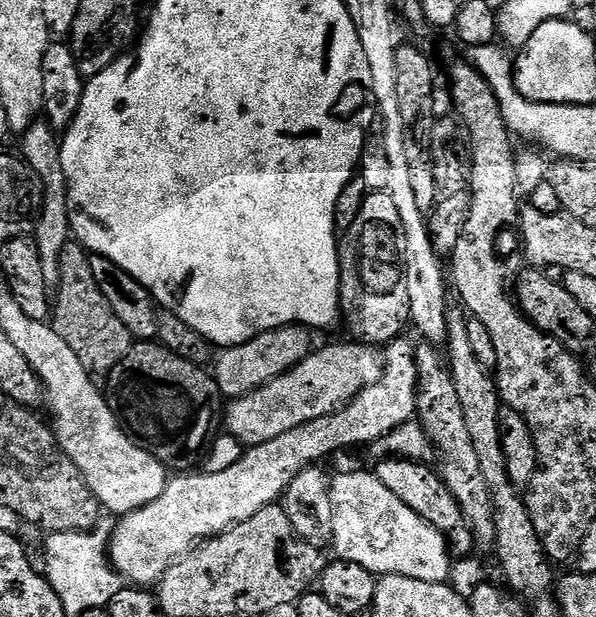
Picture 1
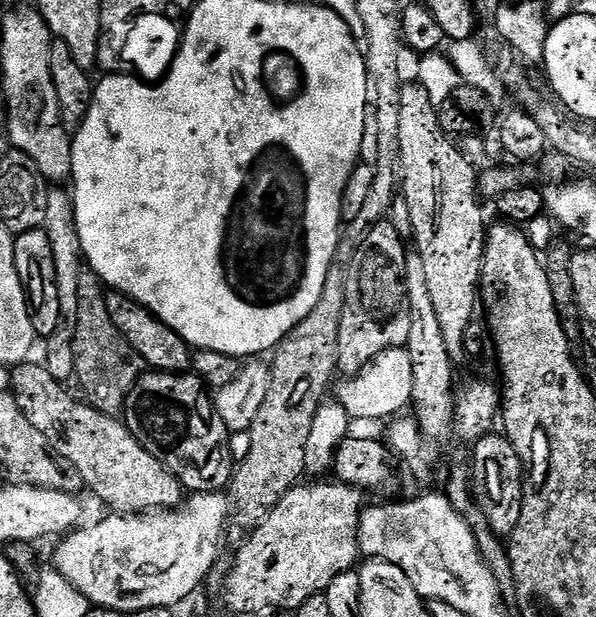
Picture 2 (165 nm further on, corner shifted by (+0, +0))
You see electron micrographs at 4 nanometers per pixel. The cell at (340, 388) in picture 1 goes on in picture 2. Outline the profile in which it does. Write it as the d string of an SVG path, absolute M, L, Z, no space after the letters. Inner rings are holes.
M407 347L391 348L373 357L361 372L341 379L335 399L347 410L349 417L356 420L380 420L383 416L395 417L412 402L414 370Z

